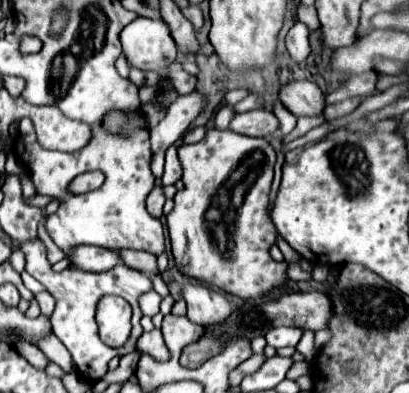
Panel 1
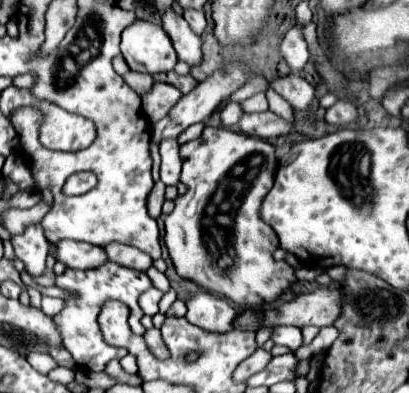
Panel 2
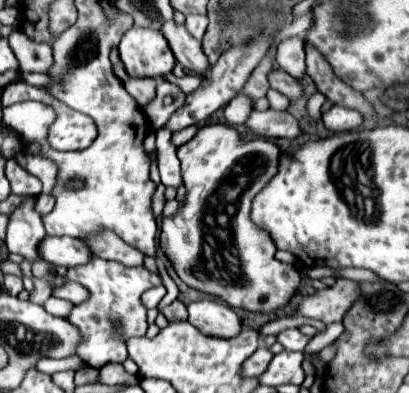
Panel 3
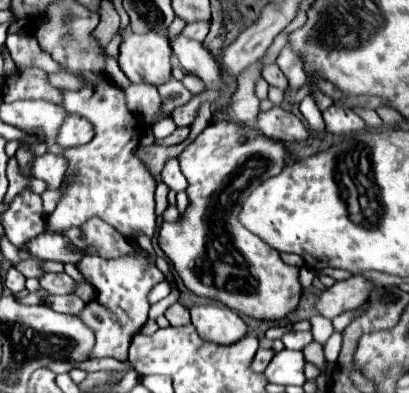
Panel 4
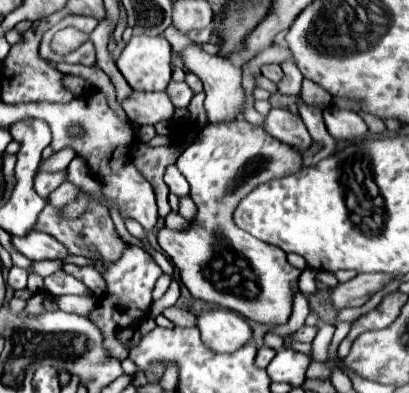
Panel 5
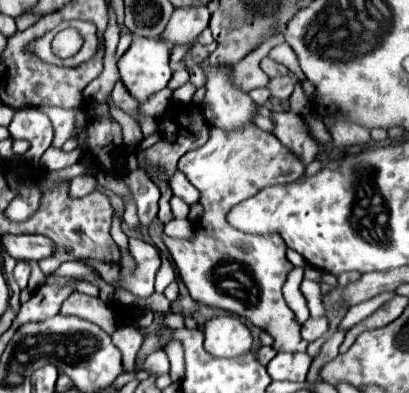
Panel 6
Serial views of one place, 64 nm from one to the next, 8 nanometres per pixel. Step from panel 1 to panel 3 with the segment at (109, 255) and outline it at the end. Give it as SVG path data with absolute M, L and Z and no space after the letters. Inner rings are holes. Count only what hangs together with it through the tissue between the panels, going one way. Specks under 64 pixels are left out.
M46 236L44 242L40 244L40 254L44 260L56 264L56 266L66 266L66 268L76 268L82 264L88 264L88 260L94 258L92 250L86 246L86 242L62 236L62 238L50 238Z

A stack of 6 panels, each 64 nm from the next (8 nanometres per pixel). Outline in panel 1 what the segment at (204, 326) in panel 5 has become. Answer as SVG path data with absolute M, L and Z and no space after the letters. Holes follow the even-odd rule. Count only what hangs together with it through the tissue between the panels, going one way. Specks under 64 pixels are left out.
M184 284L182 298L188 304L188 318L200 326L218 324L232 312L224 292L210 290L206 284Z

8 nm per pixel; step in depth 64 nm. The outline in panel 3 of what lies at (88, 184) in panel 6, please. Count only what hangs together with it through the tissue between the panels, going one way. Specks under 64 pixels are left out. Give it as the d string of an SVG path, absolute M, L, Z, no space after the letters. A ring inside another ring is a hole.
M40 194L36 200L36 212L40 212L40 216L52 212L54 208L54 198L50 194Z

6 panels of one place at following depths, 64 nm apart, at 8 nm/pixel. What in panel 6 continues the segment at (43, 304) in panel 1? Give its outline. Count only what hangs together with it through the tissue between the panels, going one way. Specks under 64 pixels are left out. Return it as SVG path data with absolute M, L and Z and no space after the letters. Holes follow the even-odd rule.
M78 292L68 296L68 300L64 300L60 312L92 320L98 326L102 326L108 334L112 334L116 330L116 326L118 326L116 316L112 314L112 306L106 306L100 298L92 298L92 296L78 294Z

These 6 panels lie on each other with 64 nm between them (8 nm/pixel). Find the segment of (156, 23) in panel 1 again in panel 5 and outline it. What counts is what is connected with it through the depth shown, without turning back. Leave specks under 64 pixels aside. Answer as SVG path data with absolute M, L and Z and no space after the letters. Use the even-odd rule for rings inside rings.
M132 36L116 60L134 90L164 90L172 74L172 48L164 36Z

